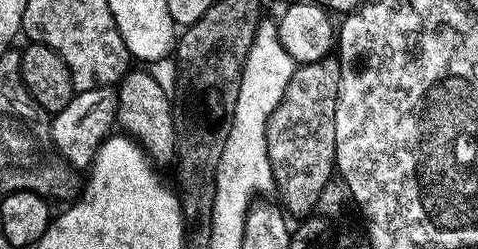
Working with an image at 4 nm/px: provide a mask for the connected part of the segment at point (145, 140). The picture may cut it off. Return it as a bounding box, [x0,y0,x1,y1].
[117,72,177,165]

